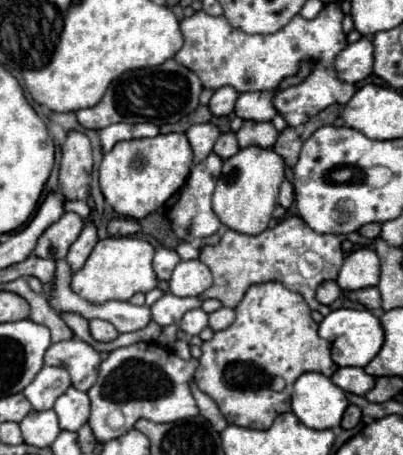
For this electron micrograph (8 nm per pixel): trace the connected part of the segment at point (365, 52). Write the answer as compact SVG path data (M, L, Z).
M361 37L357 43L347 45L335 59L337 77L345 83L363 81L373 67L373 45L369 39Z

